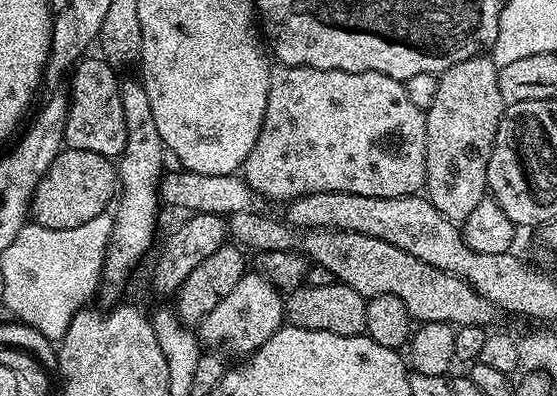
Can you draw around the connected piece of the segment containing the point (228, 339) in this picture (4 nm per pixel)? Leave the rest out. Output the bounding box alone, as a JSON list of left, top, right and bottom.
[196,273,284,357]

